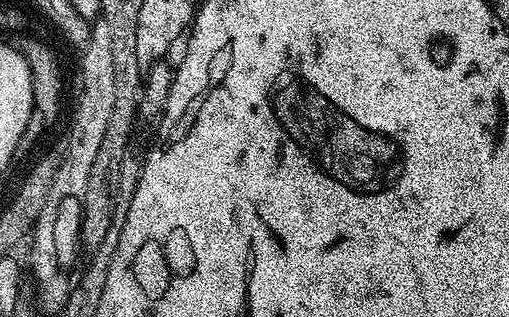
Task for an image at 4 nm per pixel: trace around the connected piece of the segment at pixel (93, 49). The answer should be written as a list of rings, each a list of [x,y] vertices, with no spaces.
[[[96,20],[90,26],[89,41],[82,48],[79,61],[79,79],[81,91],[69,119],[69,127],[65,131],[66,147],[62,161],[56,170],[55,177],[48,188],[44,209],[34,225],[34,238],[46,242],[56,242],[56,234],[52,229],[57,225],[59,207],[69,198],[80,199],[85,196],[87,179],[90,177],[92,164],[95,163],[96,152],[103,143],[104,132],[107,131],[108,118],[112,104],[115,103],[115,75],[112,74],[111,35],[106,21]]]

